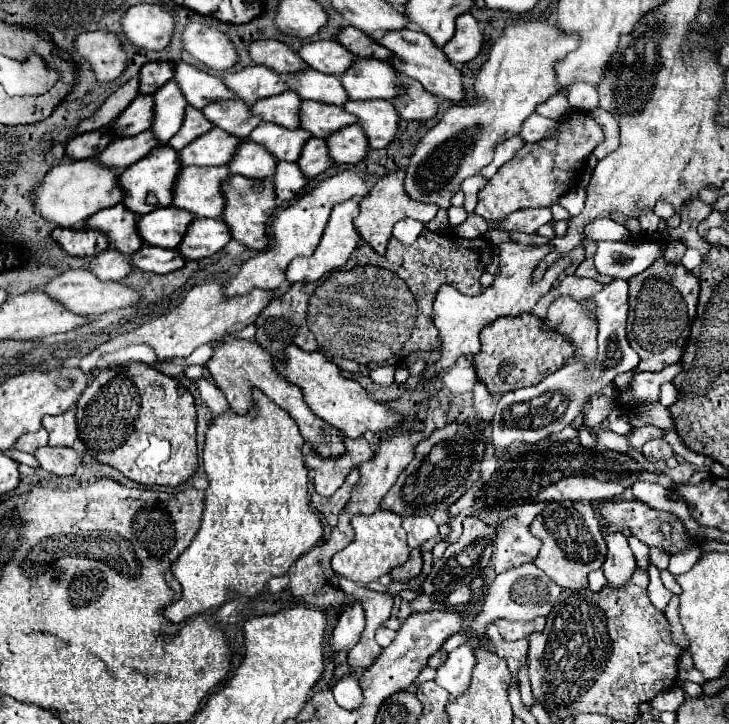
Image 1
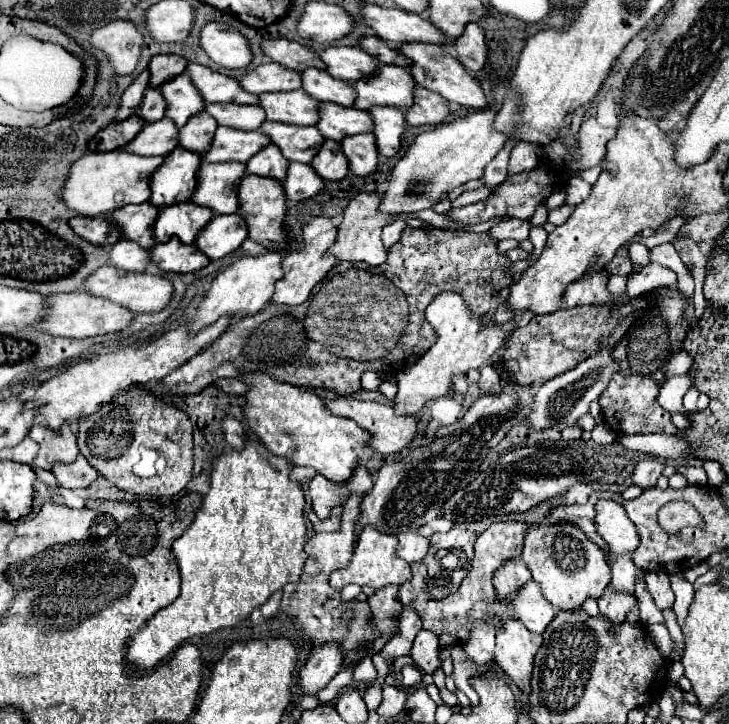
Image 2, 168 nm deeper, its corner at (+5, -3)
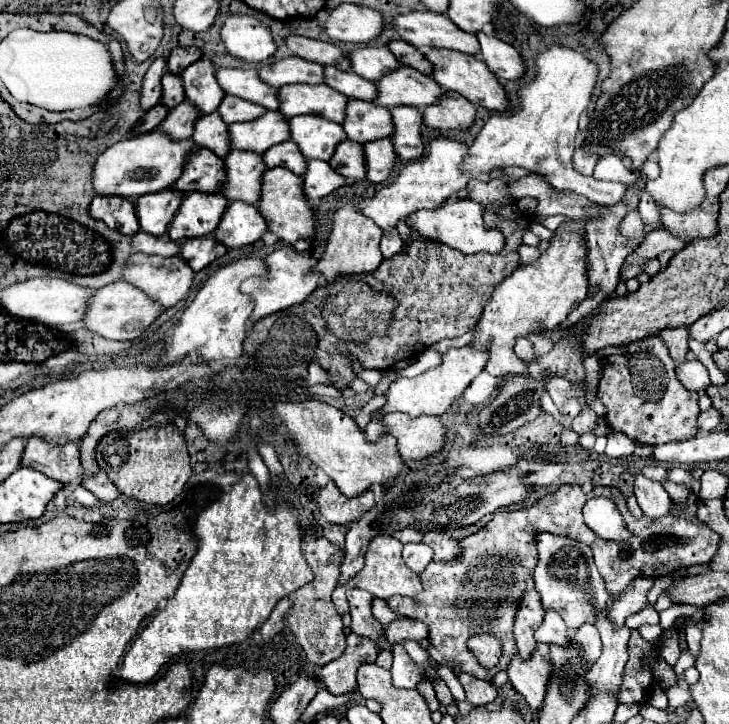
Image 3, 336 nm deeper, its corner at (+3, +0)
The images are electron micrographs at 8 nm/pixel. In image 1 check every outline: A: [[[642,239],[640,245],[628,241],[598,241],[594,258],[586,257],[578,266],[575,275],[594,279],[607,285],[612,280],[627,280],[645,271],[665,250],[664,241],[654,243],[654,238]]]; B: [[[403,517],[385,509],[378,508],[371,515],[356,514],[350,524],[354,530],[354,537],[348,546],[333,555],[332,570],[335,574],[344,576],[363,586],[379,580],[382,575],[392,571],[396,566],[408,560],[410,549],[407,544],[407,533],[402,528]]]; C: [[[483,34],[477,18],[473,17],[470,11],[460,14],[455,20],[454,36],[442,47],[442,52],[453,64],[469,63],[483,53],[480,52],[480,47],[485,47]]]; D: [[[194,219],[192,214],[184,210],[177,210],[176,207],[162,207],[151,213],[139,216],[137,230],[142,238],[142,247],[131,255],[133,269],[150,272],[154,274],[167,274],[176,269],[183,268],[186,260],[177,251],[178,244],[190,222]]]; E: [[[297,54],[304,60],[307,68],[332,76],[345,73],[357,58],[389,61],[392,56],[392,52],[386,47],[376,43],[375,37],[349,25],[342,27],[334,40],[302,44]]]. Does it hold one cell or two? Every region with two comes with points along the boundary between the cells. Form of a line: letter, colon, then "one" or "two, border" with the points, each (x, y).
A: two, border (592, 258), (591, 262), (594, 268), (600, 274), (605, 274), (613, 279)
B: one
C: one
D: two, border (143, 244), (160, 246), (176, 249)
E: two, border (334, 40), (337, 40), (357, 57)

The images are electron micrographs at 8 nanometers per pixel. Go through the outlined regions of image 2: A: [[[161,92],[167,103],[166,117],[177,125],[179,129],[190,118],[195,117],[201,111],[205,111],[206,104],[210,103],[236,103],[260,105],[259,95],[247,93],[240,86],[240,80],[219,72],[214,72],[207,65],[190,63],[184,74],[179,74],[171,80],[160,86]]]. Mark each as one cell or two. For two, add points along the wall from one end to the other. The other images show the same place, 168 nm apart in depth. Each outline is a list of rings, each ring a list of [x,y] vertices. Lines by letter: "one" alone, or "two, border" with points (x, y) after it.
A: two, border (185, 72), (195, 88), (206, 103)

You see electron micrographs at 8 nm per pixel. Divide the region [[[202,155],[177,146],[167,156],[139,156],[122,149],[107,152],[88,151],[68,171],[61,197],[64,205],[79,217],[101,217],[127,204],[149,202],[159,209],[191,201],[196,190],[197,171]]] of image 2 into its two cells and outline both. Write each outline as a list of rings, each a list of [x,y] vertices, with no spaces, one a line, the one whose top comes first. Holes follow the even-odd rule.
[[[177,146],[173,152],[167,154],[162,166],[155,169],[150,180],[151,197],[148,201],[159,209],[183,201],[191,201],[192,193],[196,190],[197,171],[204,162],[202,155],[192,150]]]
[[[122,149],[107,152],[88,151],[78,162],[74,162],[71,170],[68,171],[67,181],[65,181],[61,197],[64,205],[76,213],[79,217],[101,217],[101,214],[111,214],[113,210],[123,208],[127,204],[143,204],[151,197],[150,180],[155,169],[162,166],[165,161],[164,156],[139,156]]]

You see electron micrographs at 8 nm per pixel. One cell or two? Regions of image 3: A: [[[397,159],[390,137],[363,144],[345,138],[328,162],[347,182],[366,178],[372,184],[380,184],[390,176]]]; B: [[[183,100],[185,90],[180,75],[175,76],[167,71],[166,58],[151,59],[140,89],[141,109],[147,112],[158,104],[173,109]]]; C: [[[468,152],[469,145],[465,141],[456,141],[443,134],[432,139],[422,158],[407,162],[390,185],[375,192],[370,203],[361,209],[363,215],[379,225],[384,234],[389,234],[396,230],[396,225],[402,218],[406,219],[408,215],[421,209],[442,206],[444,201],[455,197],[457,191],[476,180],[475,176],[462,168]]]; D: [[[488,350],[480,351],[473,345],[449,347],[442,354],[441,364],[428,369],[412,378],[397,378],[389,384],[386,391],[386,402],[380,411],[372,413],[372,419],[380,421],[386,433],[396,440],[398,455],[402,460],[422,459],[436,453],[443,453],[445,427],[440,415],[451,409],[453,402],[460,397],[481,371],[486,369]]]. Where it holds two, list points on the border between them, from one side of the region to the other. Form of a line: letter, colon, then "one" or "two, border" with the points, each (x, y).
A: two, border (362, 144), (361, 151), (364, 157), (366, 177)
B: two, border (166, 70), (160, 80), (160, 103)
C: one
D: two, border (378, 411), (381, 413), (398, 411), (406, 413), (410, 417), (419, 415), (438, 416)

